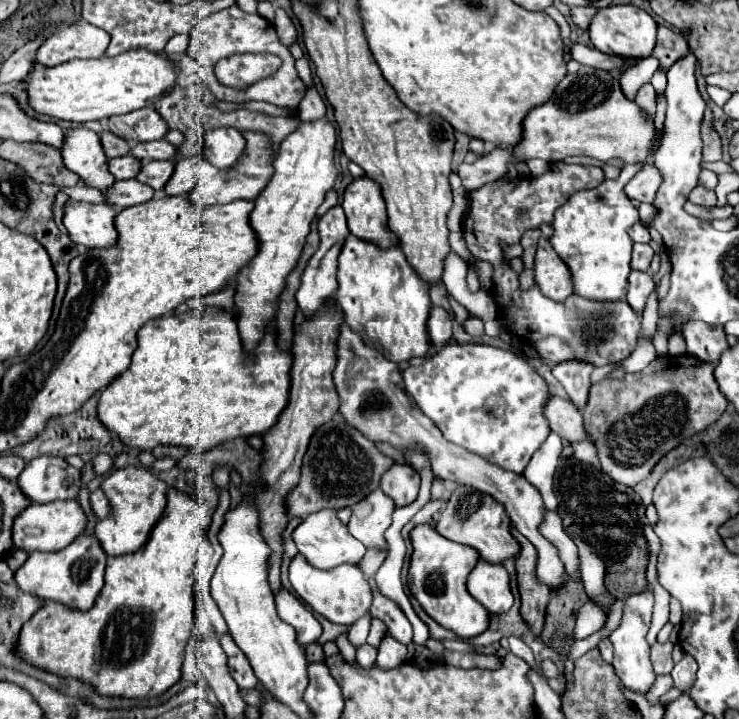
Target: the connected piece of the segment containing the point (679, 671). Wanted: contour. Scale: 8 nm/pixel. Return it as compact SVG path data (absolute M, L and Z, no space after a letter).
M684 655L684 659L674 665L674 669L672 669L670 675L674 679L674 687L680 687L684 693L688 693L688 689L692 687L694 679L696 679L694 657L692 655Z

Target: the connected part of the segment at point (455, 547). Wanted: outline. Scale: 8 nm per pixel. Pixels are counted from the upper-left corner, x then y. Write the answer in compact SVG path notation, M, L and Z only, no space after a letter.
M418 525L412 531L412 545L414 553L408 569L408 589L412 597L436 623L450 629L460 639L466 641L484 633L490 625L490 615L466 589L466 577L480 559L478 551L438 535L432 525Z

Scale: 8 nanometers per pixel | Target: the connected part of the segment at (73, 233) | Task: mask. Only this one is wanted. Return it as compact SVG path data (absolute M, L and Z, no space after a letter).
M68 201L64 213L64 227L68 229L70 239L76 245L84 245L88 249L114 247L114 241L118 239L114 217L116 213L112 211L112 205Z

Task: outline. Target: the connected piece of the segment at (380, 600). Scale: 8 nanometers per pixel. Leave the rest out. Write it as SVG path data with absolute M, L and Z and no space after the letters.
M374 593L374 601L368 613L371 617L382 619L384 625L388 627L390 637L394 637L398 643L408 645L412 641L412 625L392 599L384 597L382 593Z

